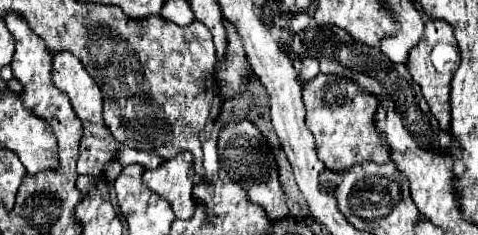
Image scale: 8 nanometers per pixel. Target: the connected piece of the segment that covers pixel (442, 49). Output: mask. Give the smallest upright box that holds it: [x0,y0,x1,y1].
[406,20,460,130]

